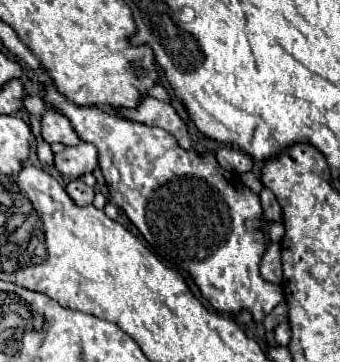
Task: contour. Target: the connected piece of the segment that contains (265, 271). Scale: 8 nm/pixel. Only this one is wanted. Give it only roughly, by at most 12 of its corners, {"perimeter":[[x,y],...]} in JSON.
{"perimeter":[[273,244],[261,262],[261,278],[281,284],[281,246]]}

